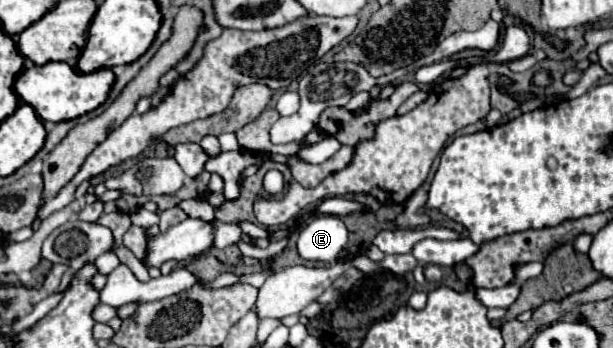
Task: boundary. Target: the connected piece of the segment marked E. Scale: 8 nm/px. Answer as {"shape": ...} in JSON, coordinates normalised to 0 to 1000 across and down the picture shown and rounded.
{"shape":[[[515,618],[486,664],[486,727],[502,750],[545,750],[568,693],[568,658],[548,618]]]}

